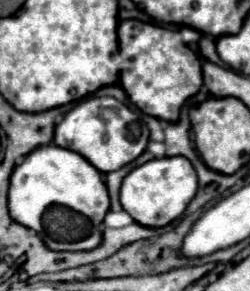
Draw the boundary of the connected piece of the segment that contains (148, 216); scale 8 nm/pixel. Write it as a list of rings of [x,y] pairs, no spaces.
[[[162,157],[132,169],[124,177],[120,189],[120,203],[134,217],[136,223],[146,227],[164,227],[183,216],[184,209],[196,195],[196,189],[198,189],[198,177],[188,159]]]

